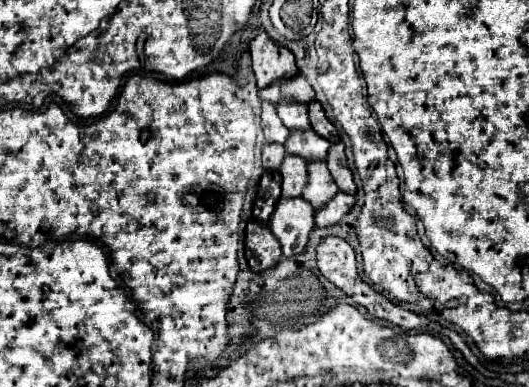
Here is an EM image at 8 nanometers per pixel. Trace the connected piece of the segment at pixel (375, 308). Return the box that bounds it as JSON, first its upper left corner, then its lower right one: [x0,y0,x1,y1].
[317,237,429,329]

